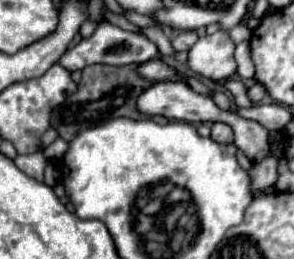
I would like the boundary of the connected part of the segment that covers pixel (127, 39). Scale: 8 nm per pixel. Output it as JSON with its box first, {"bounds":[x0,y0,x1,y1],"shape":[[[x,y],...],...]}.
{"bounds":[60,21,158,71],"shape":[[[102,21],[98,25],[98,29],[92,33],[92,37],[88,39],[82,39],[76,47],[68,49],[62,57],[60,57],[60,65],[66,67],[68,71],[76,71],[76,69],[82,69],[86,65],[94,65],[94,63],[106,63],[106,65],[130,65],[130,63],[144,63],[144,61],[150,61],[158,55],[158,47],[146,39],[144,35],[140,33],[130,33],[130,31],[124,31],[112,23],[106,23]]]}

